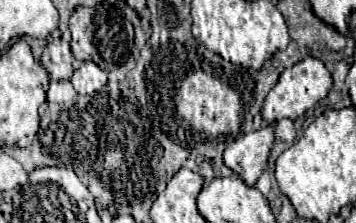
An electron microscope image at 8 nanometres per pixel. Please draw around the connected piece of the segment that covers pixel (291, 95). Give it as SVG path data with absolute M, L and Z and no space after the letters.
M306 57L300 63L296 63L294 67L284 69L280 73L278 83L266 95L266 101L264 101L264 107L262 107L262 119L268 121L268 123L280 121L280 119L292 119L292 121L296 121L310 107L314 107L320 99L324 99L328 95L330 87L332 87L332 77L330 77L328 69L324 67L324 63L318 61L318 59L314 59L314 57Z

